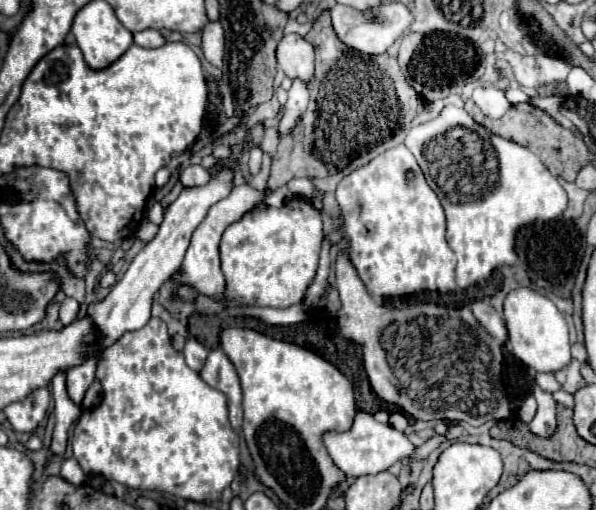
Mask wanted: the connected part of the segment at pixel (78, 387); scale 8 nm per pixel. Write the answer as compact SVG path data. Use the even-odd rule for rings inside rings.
M98 355L88 359L86 363L74 367L68 371L68 395L70 399L80 405L82 397L86 393L86 389L92 385L94 381L94 373L96 373L96 363L98 363Z

